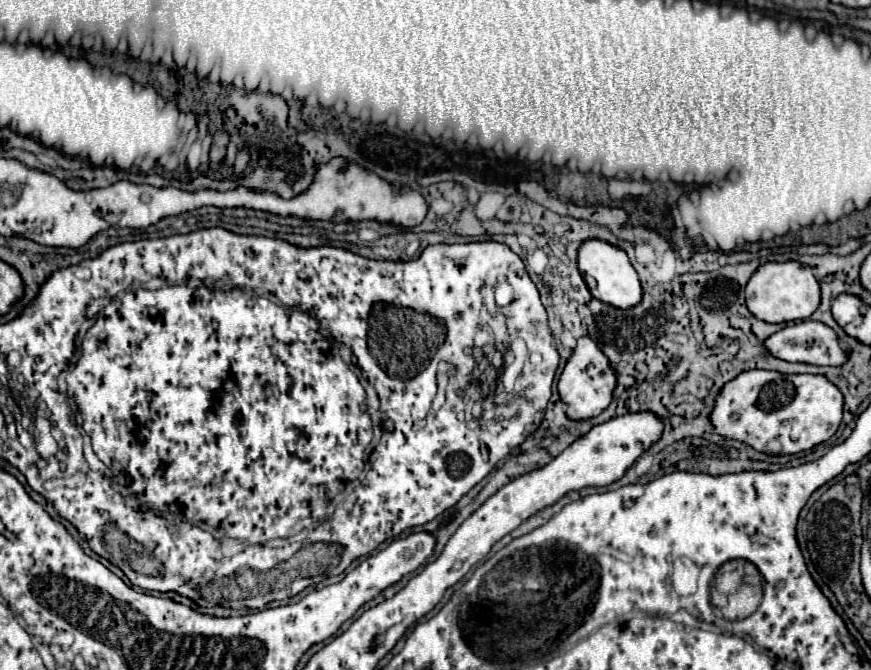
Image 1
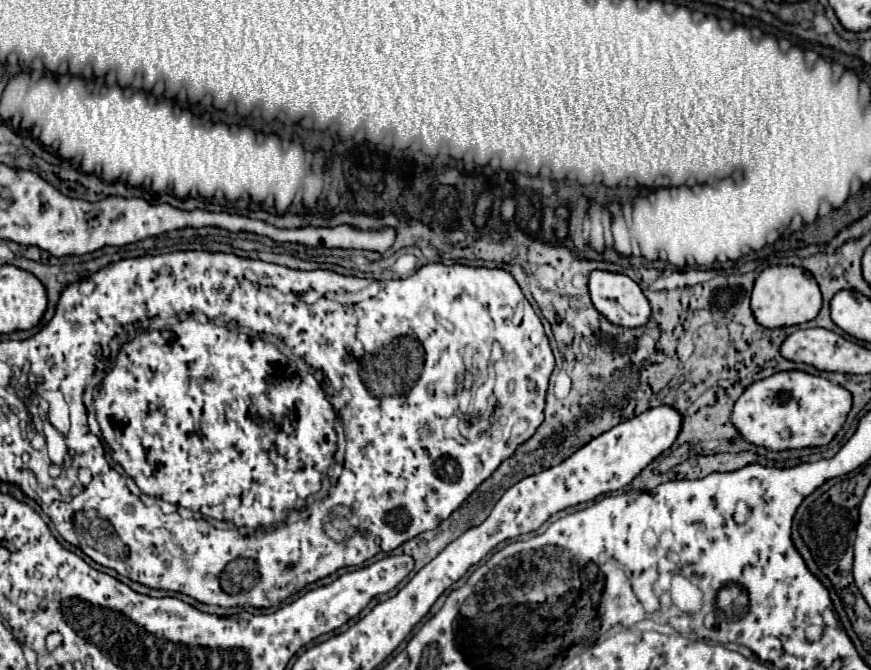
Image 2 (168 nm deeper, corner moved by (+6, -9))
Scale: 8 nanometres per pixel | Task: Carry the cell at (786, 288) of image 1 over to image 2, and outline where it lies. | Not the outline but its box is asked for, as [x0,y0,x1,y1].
[751,266,821,328]

